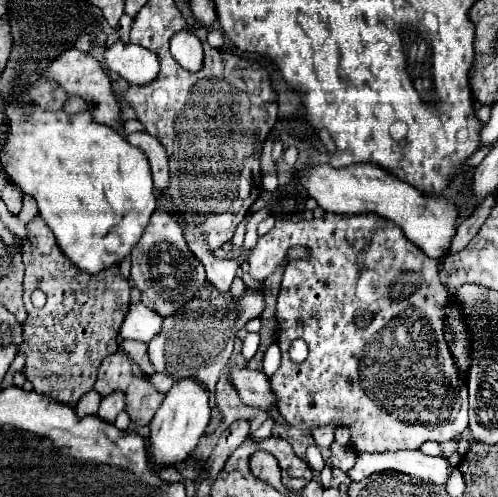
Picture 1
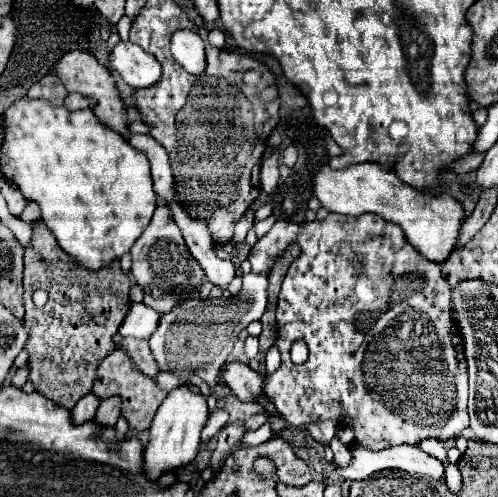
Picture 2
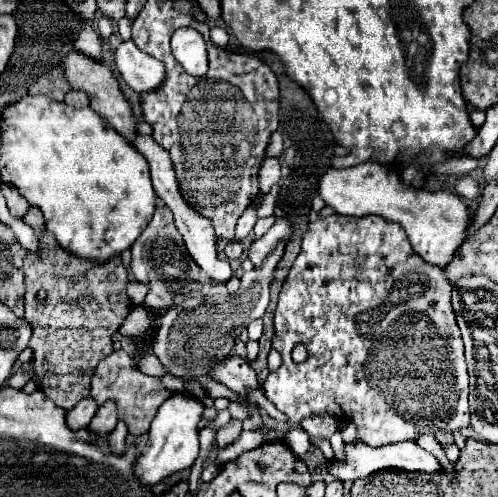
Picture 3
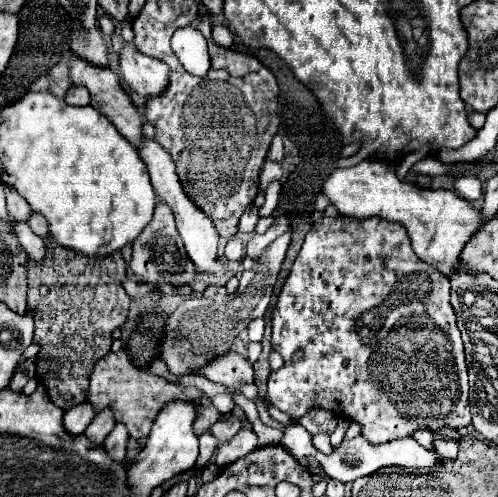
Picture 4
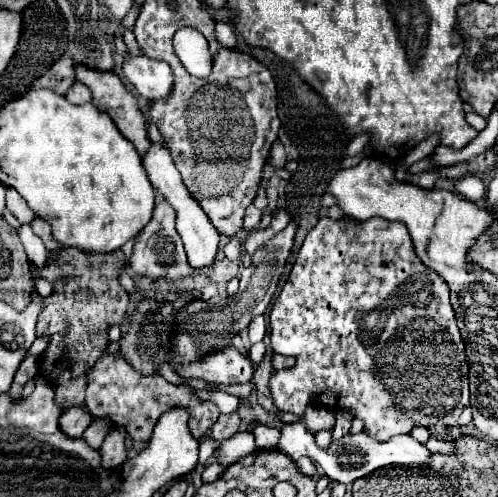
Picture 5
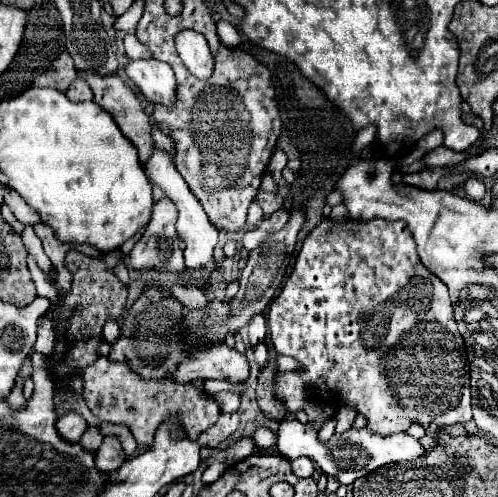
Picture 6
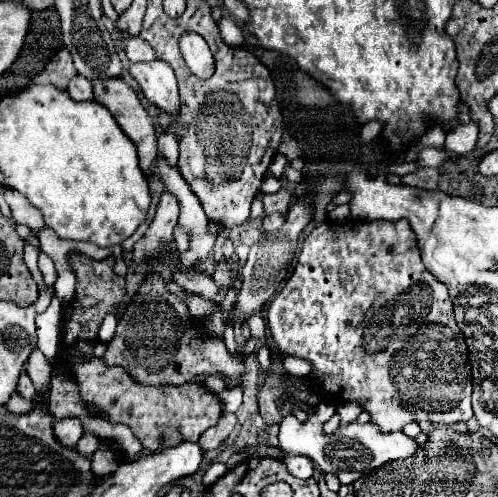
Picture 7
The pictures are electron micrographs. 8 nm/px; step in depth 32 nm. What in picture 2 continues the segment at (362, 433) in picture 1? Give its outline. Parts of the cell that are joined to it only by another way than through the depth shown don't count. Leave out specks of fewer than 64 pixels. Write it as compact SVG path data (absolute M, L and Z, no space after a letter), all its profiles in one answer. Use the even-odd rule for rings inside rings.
M328 214L324 220L314 220L304 226L292 224L286 220L278 220L270 228L270 232L252 246L252 250L248 254L252 272L264 272L266 268L270 268L272 262L276 262L282 256L282 252L286 250L286 246L292 242L300 244L302 254L288 268L288 274L282 282L282 290L278 296L280 312L276 312L278 332L276 332L274 346L282 354L282 364L274 374L266 376L266 396L280 410L284 420L300 430L304 430L304 424L310 420L326 420L326 418L334 418L338 422L352 424L354 432L356 432L354 444L370 448L370 450L382 450L382 448L390 448L390 446L398 446L398 444L420 444L420 440L428 438L428 436L438 438L438 440L448 440L448 438L458 436L468 426L468 372L466 372L466 360L464 360L464 346L462 346L462 340L460 340L456 324L454 324L454 312L452 312L452 300L450 300L452 290L442 276L440 264L424 260L424 256L420 256L420 252L416 252L412 248L412 244L406 240L404 230L400 226L386 222L384 218L380 218L376 214L362 214L358 218L342 216L342 214ZM296 340L304 340L308 344L310 358L304 364L294 364L290 360L290 346Z

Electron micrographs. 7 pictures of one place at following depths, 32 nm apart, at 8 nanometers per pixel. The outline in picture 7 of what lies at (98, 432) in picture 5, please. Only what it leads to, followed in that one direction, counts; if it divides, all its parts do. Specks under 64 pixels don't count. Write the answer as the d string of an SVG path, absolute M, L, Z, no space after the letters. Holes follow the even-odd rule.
M84 434L78 444L76 444L76 450L80 450L80 456L92 456L100 446L100 440L92 434Z

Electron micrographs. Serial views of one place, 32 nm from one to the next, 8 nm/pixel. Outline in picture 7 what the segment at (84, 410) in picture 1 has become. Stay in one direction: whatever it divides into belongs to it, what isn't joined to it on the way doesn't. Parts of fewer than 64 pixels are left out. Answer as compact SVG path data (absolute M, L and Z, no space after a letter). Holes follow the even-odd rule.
M76 418L54 422L52 430L56 432L56 438L60 440L60 444L64 444L66 448L74 448L82 436L82 424Z

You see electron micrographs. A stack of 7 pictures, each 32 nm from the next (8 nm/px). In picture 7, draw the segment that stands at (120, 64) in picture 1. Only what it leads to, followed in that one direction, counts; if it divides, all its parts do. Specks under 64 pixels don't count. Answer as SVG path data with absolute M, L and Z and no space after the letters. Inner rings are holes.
M154 60L154 62L140 62L132 64L130 74L136 78L136 82L142 86L144 96L156 104L162 112L170 114L172 118L178 116L180 108L180 94L176 76L168 62Z

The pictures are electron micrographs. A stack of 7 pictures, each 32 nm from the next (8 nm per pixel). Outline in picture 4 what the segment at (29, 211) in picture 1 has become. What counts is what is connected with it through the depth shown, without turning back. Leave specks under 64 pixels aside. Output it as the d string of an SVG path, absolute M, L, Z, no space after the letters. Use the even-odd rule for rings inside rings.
M34 212L34 214L32 214L32 218L28 220L28 226L34 230L34 234L42 236L42 240L46 240L46 238L48 238L48 234L50 234L48 224L46 224L46 220L44 220L44 216L38 216L36 212Z

